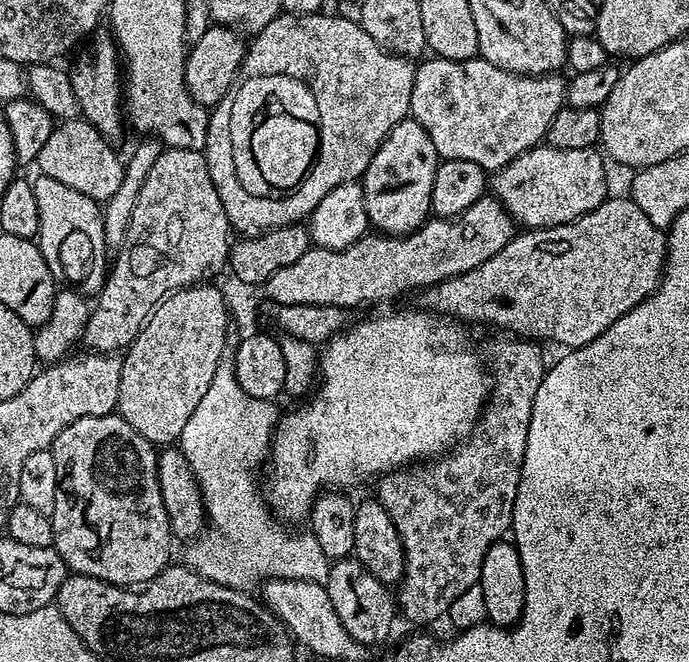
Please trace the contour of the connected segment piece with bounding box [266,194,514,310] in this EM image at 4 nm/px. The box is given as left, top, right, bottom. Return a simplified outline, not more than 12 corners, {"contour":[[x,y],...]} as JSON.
{"contour":[[485,194],[407,236],[313,246],[277,304],[353,310],[482,266],[514,221]]}

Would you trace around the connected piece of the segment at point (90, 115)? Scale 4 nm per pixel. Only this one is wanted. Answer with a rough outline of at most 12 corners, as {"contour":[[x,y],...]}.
{"contour":[[100,30],[70,68],[80,116],[126,128],[122,57]]}

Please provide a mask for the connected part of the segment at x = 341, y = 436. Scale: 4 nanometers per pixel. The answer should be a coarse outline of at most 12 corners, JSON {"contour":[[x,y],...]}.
{"contour":[[427,310],[323,345],[285,411],[266,498],[309,519],[439,458],[490,380],[469,329]]}

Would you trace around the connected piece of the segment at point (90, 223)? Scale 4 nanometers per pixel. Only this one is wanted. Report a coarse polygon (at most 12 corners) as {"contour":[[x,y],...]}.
{"contour":[[37,175],[42,258],[69,289],[110,271],[101,205]]}

